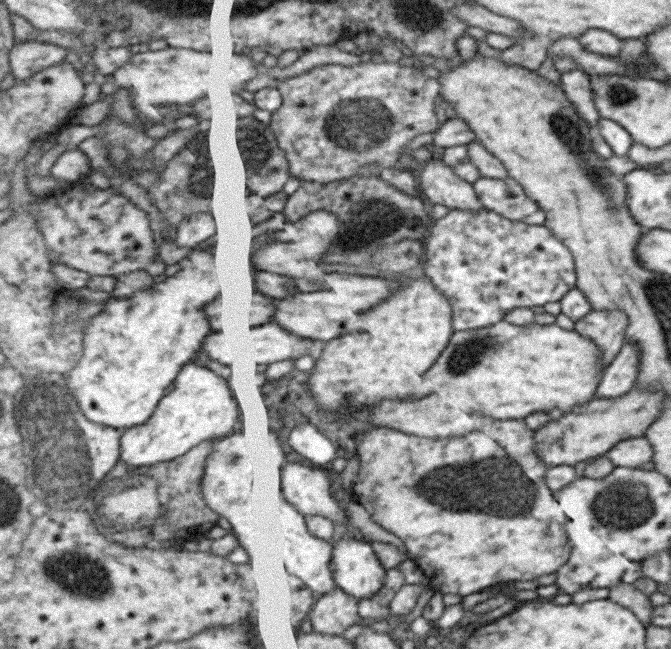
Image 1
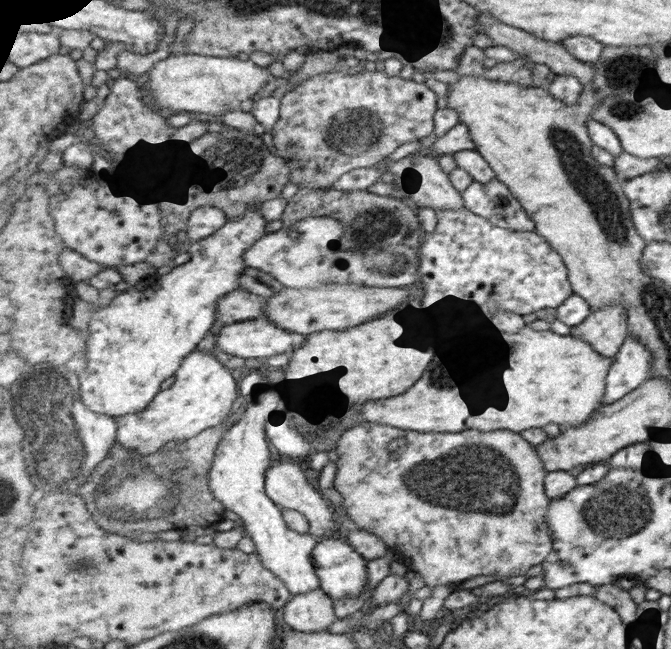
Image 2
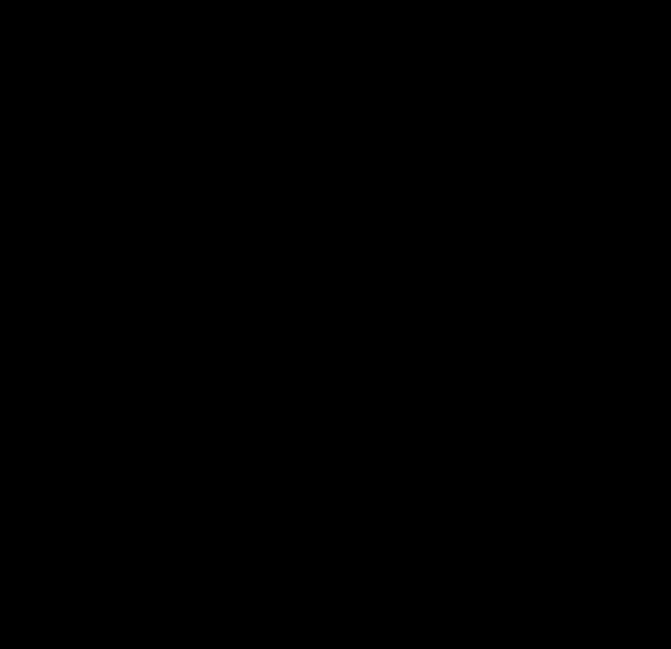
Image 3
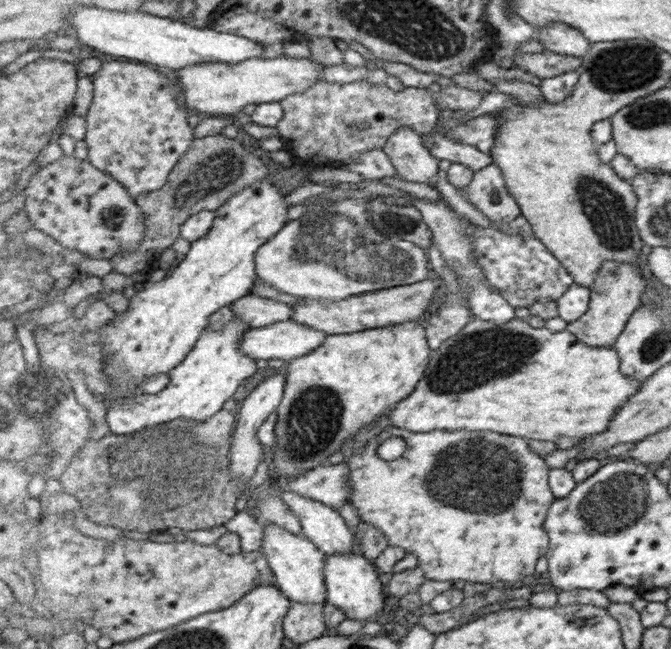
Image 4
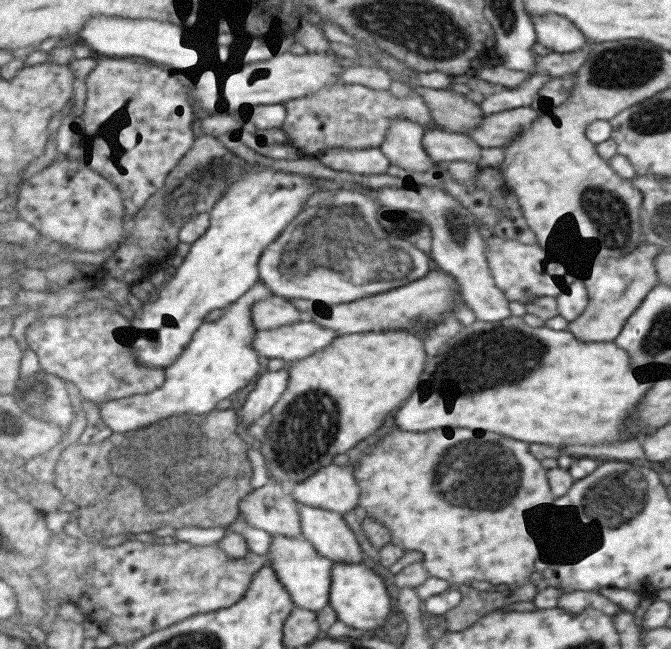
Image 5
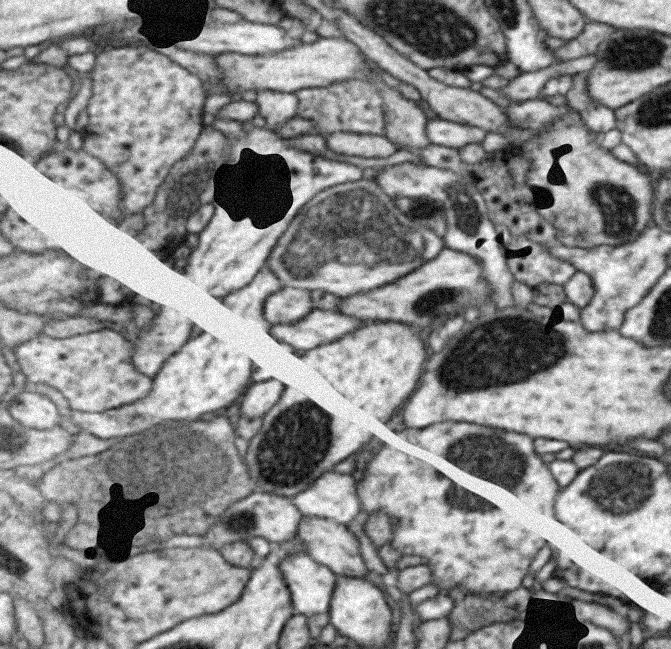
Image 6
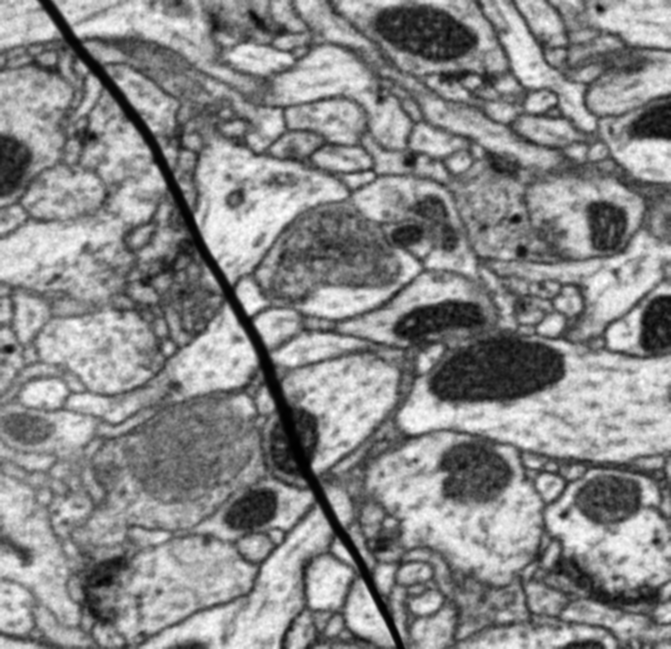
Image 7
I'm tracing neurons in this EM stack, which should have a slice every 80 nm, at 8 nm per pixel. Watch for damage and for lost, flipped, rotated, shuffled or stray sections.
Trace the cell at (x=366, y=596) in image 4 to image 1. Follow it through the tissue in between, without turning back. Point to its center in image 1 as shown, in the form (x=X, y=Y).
(x=356, y=568)

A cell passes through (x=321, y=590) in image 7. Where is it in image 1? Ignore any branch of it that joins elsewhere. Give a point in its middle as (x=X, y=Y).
(x=231, y=485)

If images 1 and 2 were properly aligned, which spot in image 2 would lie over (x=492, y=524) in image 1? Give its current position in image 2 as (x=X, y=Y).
(x=472, y=517)

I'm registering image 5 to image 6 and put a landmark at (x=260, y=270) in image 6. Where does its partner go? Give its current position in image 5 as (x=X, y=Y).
(x=254, y=279)

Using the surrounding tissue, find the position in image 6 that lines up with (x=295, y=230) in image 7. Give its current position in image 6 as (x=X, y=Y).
(x=313, y=212)

